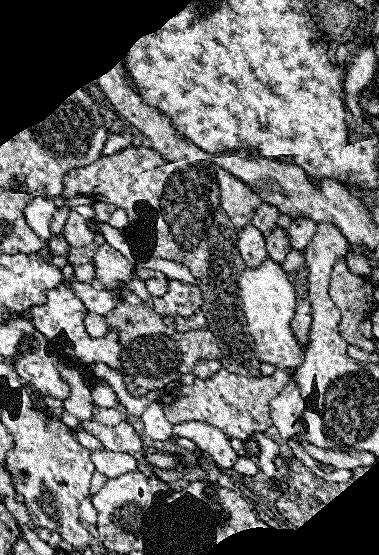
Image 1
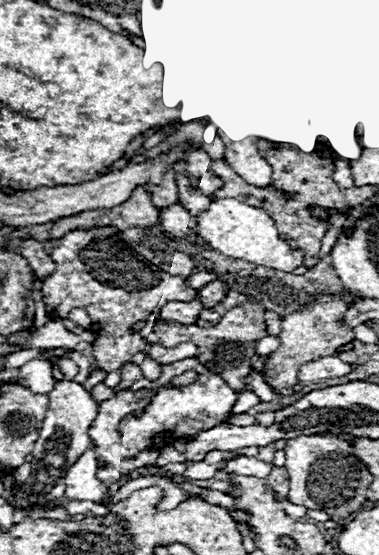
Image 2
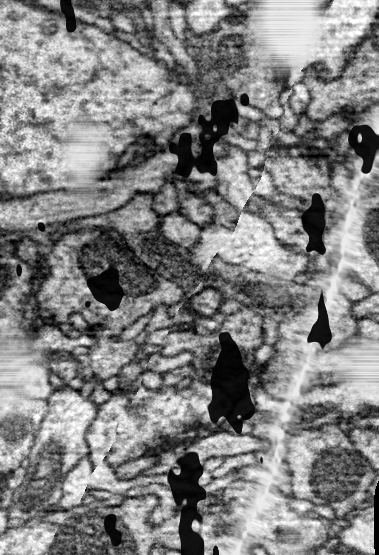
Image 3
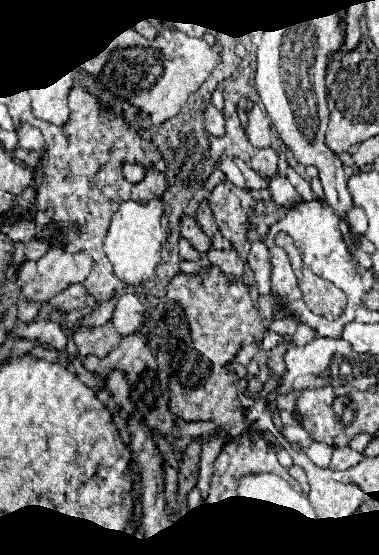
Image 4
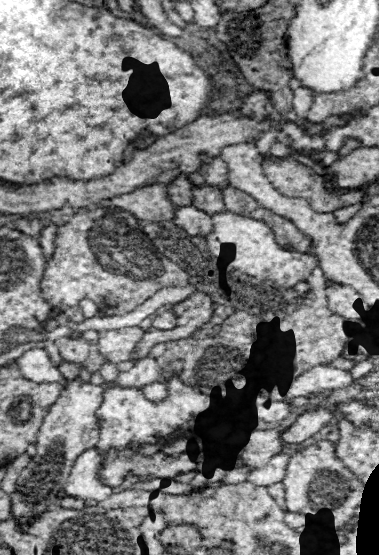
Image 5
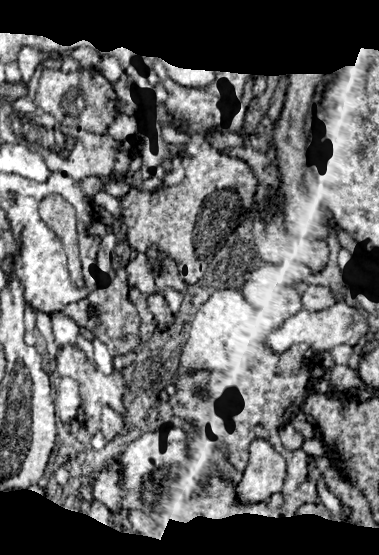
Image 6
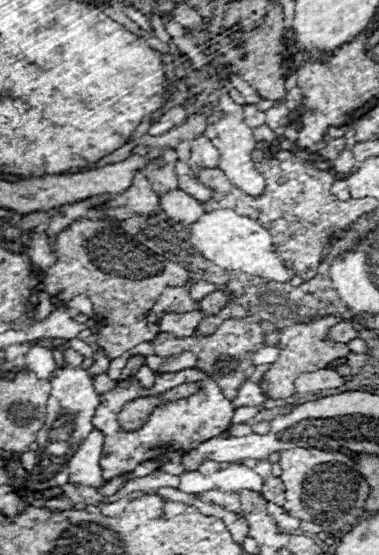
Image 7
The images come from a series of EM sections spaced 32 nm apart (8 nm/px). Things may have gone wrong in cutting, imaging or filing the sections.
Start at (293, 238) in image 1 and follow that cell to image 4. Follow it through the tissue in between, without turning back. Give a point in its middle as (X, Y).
(74, 297)

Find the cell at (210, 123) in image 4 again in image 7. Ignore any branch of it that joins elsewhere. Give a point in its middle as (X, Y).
(343, 333)

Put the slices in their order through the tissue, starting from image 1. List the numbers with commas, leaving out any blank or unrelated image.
1, 5, 3, 2, 7, 6, 4

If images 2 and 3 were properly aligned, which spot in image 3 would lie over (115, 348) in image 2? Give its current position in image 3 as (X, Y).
(112, 353)

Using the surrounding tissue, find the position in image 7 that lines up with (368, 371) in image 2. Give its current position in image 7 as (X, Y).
(364, 382)

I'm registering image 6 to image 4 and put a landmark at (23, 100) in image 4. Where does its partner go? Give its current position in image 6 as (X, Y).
(287, 479)

